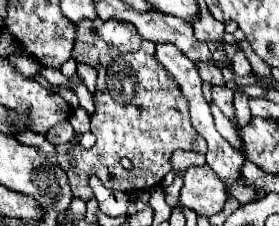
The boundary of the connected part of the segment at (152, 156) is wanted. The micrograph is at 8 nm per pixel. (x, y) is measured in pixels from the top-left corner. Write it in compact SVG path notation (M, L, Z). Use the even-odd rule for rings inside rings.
M86 19L76 23L76 39L74 39L74 53L72 57L76 61L88 63L98 71L98 83L96 83L96 113L90 121L90 131L96 135L96 145L92 149L76 149L74 159L76 167L68 169L68 179L72 187L72 195L88 201L92 197L92 189L88 187L90 173L100 177L104 187L116 189L116 191L144 191L154 189L162 183L164 175L172 171L170 157L176 149L192 149L198 153L206 153L206 141L192 129L190 125L190 113L188 113L188 101L182 97L182 91L178 89L178 83L158 61L154 59L154 43L146 41L138 35L134 25L122 23L122 21L102 21L102 19ZM128 157L134 165L132 171L126 171L120 165L120 159Z

